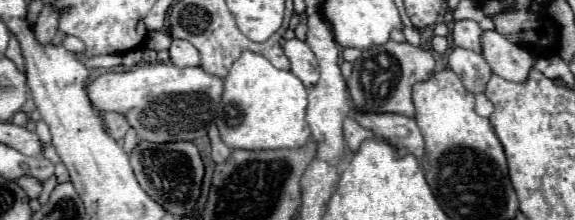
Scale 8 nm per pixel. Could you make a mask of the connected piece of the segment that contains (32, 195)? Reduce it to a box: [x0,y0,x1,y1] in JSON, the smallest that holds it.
[17,177,43,199]

